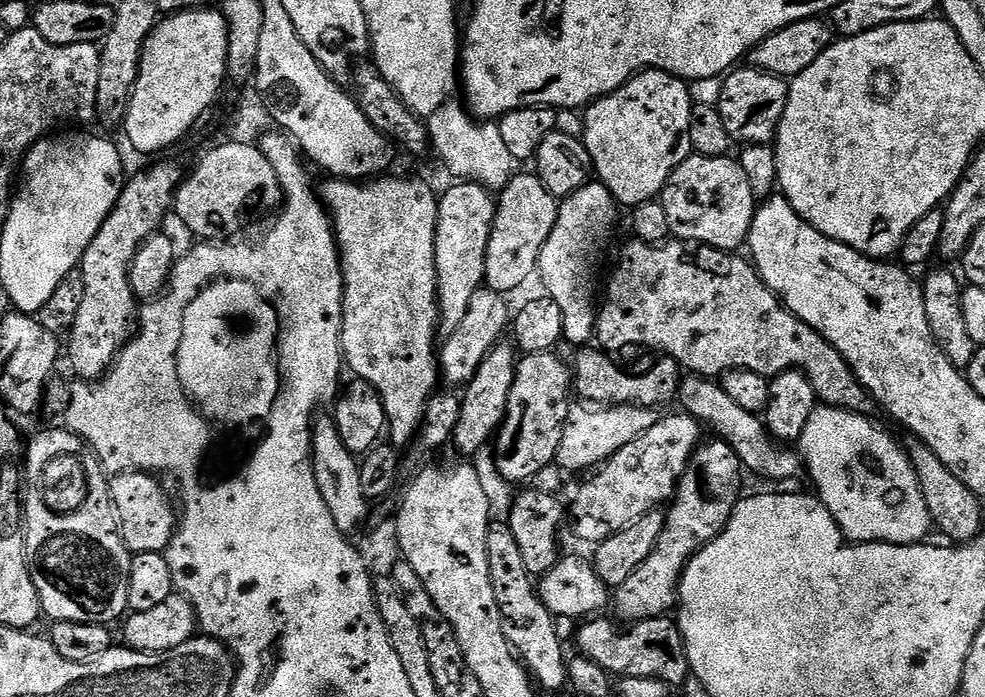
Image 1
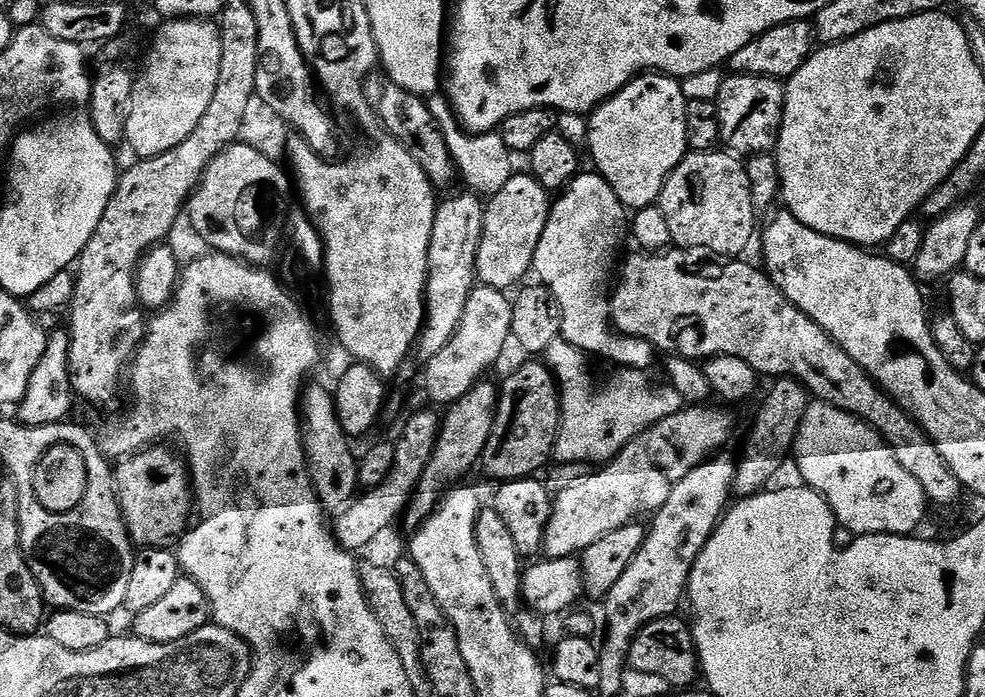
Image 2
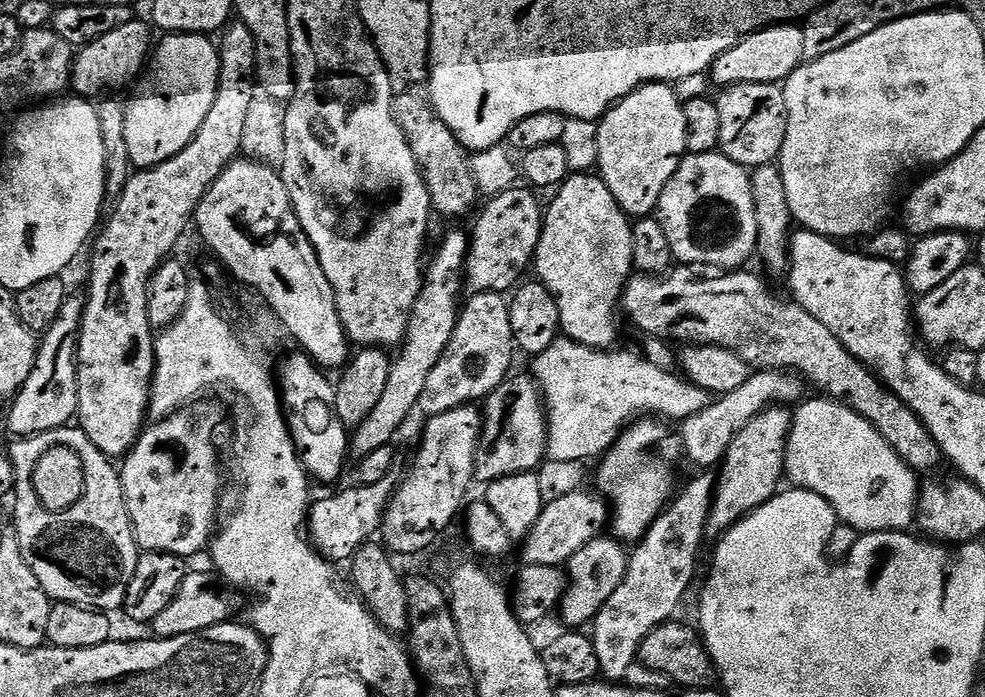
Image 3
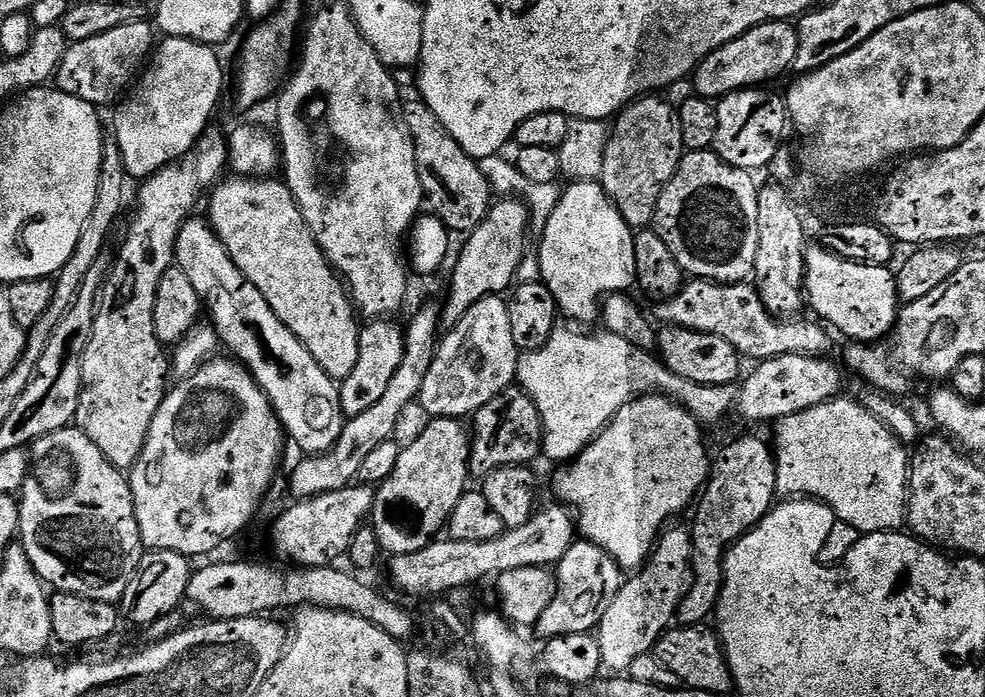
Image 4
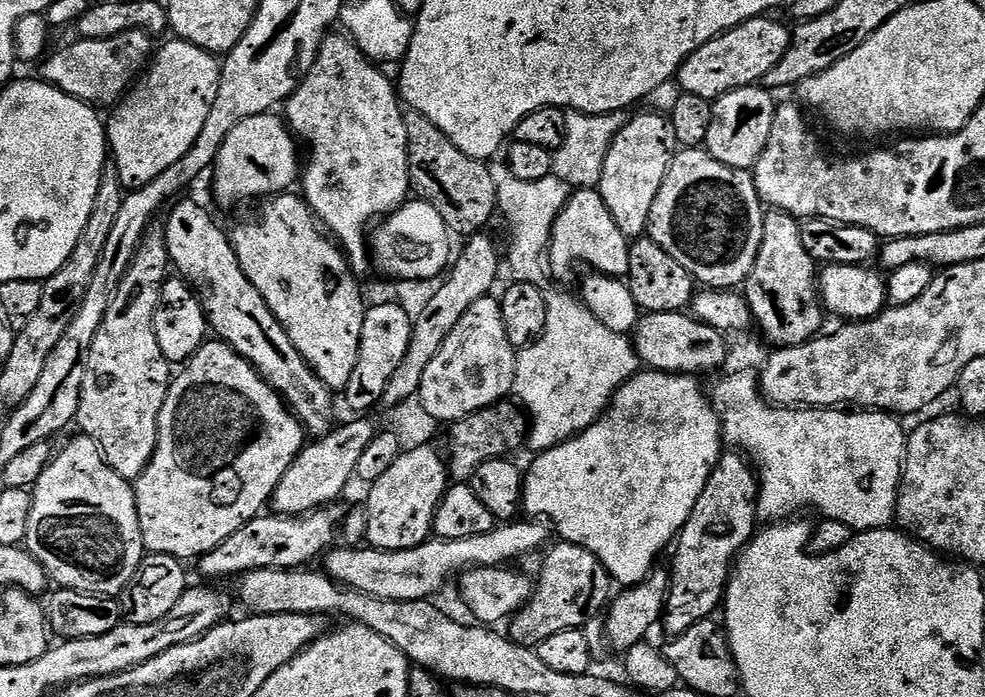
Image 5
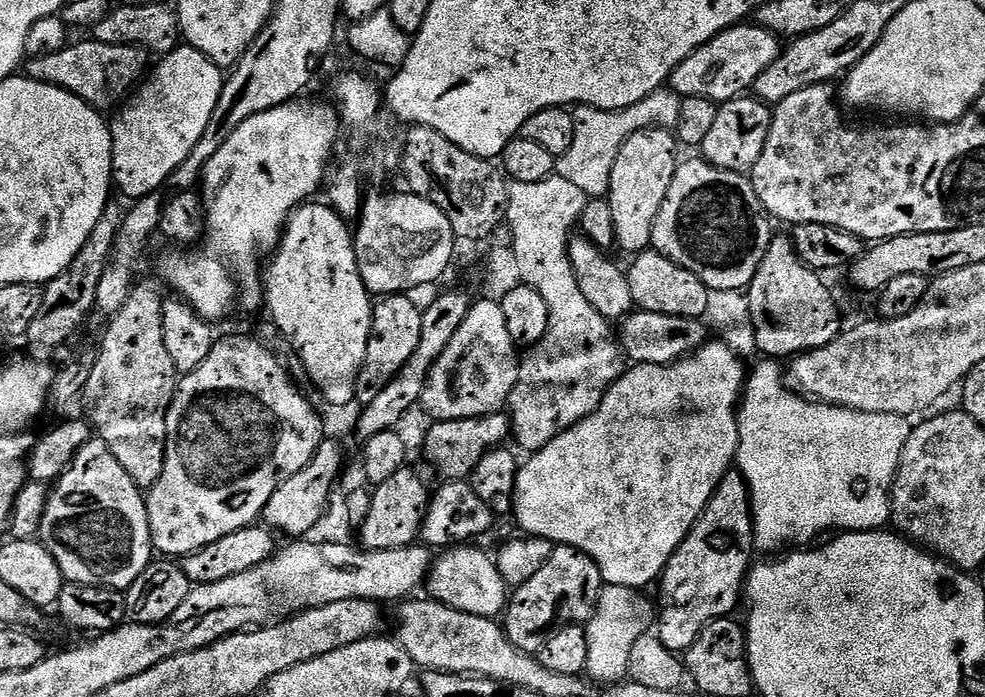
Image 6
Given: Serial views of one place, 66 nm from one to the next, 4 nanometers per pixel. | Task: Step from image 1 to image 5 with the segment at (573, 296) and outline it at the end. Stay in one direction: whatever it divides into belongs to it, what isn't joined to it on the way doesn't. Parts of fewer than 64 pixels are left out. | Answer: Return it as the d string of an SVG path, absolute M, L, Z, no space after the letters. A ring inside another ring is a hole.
M573 198L565 206L560 221L552 231L552 247L548 249L551 279L566 279L572 272L572 264L589 264L592 272L600 272L604 276L627 277L630 270L629 243L629 237L624 236L622 230L618 230L604 200Z

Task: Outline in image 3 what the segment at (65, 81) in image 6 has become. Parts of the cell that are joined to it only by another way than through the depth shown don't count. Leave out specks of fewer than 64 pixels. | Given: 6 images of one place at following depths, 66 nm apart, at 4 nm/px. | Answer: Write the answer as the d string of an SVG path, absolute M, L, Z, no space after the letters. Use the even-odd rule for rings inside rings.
M134 18L126 22L126 26L118 30L110 30L110 34L102 34L102 38L90 42L75 53L70 88L77 97L100 98L105 94L115 93L112 92L115 88L128 83L131 85L145 71L150 60L150 53L154 48L154 39L152 40L154 28L147 19L144 20Z

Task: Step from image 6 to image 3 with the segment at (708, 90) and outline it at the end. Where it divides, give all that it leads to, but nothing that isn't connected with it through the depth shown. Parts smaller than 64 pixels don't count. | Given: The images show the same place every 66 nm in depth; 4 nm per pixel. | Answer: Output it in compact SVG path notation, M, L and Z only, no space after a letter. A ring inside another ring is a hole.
M796 22L769 24L742 38L726 54L722 54L712 64L710 80L717 89L723 90L735 84L780 84L788 79L794 69L805 63L806 34Z

